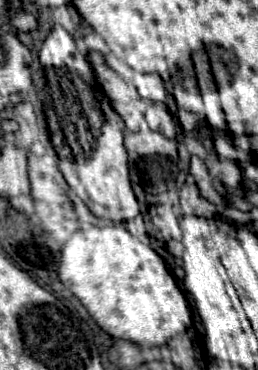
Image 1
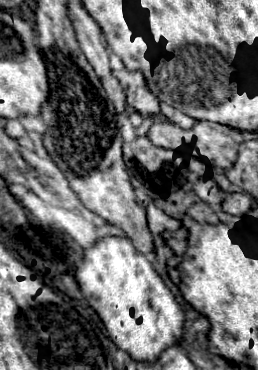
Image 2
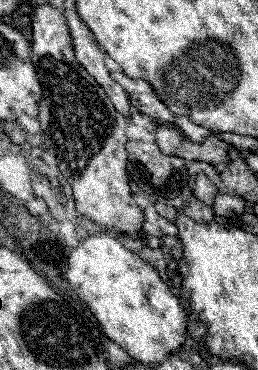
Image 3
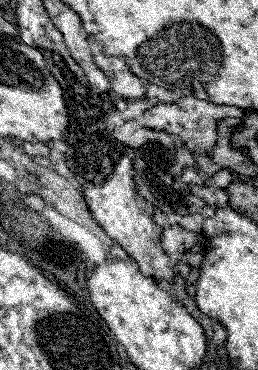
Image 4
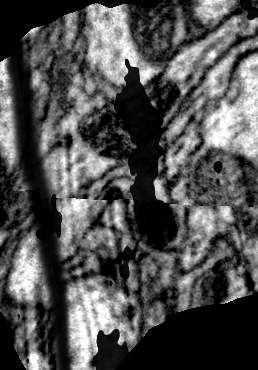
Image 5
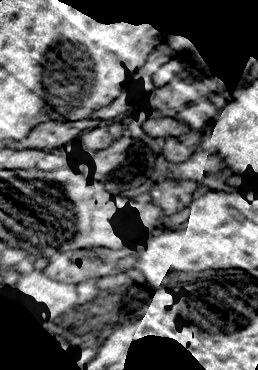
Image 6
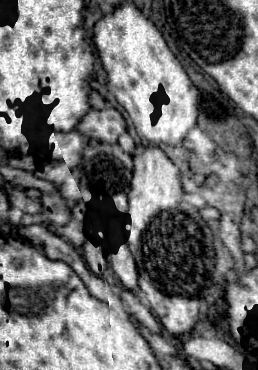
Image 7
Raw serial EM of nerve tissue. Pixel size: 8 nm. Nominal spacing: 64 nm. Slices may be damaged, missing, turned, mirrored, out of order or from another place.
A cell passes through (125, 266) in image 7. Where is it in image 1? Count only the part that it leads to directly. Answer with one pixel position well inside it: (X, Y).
(114, 87)

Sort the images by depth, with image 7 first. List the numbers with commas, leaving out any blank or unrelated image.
7, 1, 6, 3, 2, 4, 5

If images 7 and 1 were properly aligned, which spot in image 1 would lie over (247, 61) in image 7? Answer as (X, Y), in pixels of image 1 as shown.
(10, 309)

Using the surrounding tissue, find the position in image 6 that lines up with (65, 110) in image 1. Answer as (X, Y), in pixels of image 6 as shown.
(23, 214)

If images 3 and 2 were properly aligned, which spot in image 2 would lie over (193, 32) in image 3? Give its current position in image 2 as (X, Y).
(193, 37)

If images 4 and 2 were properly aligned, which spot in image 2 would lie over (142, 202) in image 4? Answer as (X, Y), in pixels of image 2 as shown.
(130, 186)

